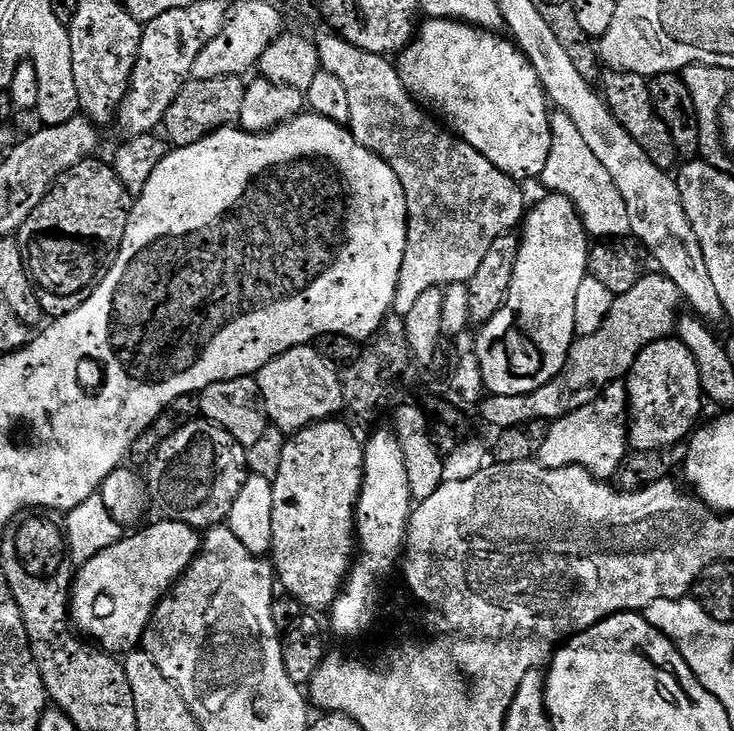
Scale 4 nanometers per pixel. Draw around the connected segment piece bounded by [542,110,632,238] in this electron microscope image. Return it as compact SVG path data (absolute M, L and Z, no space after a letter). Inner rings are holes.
M556 110L552 117L552 145L546 158L546 166L542 183L548 187L549 193L570 198L584 219L584 228L592 238L627 237L632 231L630 214L626 210L626 202L622 202L622 194L618 194L618 186L614 186L614 178L606 174L606 166L594 158L590 146L578 134L578 126L570 122L565 112ZM608 236L608 237L604 237Z

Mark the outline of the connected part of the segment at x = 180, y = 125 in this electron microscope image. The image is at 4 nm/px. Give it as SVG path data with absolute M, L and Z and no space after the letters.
M223 76L205 80L189 79L178 94L178 98L174 98L170 110L166 110L164 115L162 132L168 144L185 148L206 138L211 132L235 125L242 114L245 87L245 81L239 76Z

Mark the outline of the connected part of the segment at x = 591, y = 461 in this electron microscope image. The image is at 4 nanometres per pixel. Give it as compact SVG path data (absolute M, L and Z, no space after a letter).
M627 383L611 384L594 402L548 424L546 442L540 447L539 463L547 468L578 466L598 480L611 481L618 466L622 466L630 455L630 432L626 427L629 412Z

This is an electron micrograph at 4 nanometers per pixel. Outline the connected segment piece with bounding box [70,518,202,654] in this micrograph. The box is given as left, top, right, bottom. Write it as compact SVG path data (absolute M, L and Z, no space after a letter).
M164 518L161 524L146 527L90 558L74 576L72 623L105 652L127 654L141 647L154 610L200 551L201 533L189 524Z

